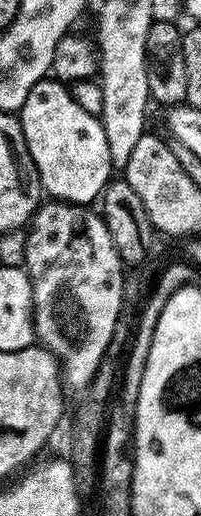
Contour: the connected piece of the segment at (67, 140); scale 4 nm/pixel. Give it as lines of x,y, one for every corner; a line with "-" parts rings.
56,79
35,83
19,116
27,151
37,168
42,190
55,201
92,206
104,193
114,172
101,118
83,111
83,107
75,103
72,92

